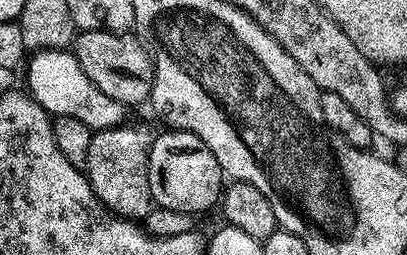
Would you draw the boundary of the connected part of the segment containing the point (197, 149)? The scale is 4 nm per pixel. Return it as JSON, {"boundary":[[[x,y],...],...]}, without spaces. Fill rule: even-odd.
{"boundary":[[[171,128],[162,131],[148,145],[148,183],[150,200],[159,209],[199,215],[219,204],[224,190],[224,174],[216,155],[196,135],[183,129]]]}

